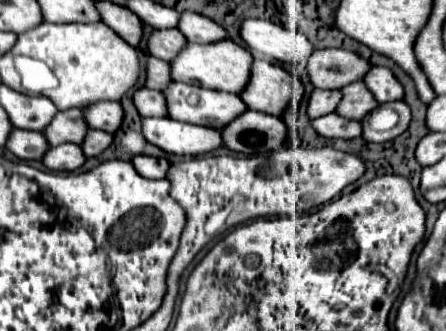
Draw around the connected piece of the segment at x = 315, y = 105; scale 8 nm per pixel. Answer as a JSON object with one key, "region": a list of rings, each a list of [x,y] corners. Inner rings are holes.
{"region":[[[315,88],[309,96],[309,102],[307,102],[307,116],[313,120],[313,118],[319,118],[319,116],[325,116],[325,114],[331,114],[337,104],[339,104],[339,90],[319,90]]]}

